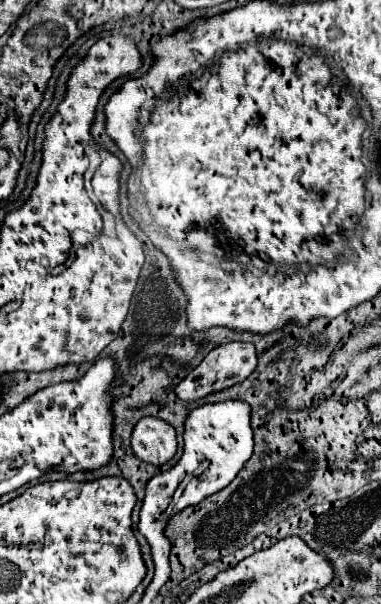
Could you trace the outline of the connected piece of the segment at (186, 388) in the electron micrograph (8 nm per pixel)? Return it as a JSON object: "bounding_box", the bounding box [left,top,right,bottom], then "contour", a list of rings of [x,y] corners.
{"bounding_box":[176,342,257,402],"contour":[[[229,342],[223,346],[213,348],[203,362],[193,368],[185,378],[176,386],[176,395],[187,402],[195,402],[201,400],[209,394],[221,392],[225,388],[231,388],[235,384],[241,384],[245,378],[249,378],[249,374],[255,370],[257,366],[257,354],[255,354],[255,346],[251,342]]]}

